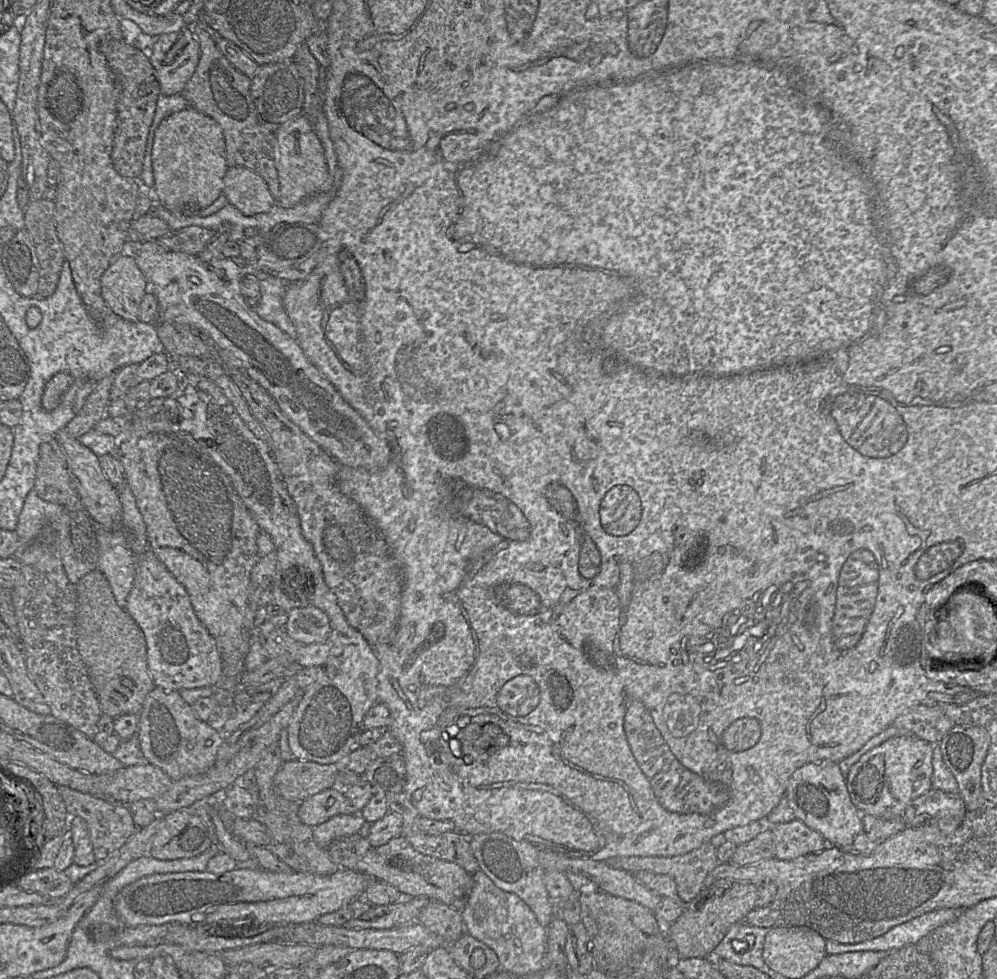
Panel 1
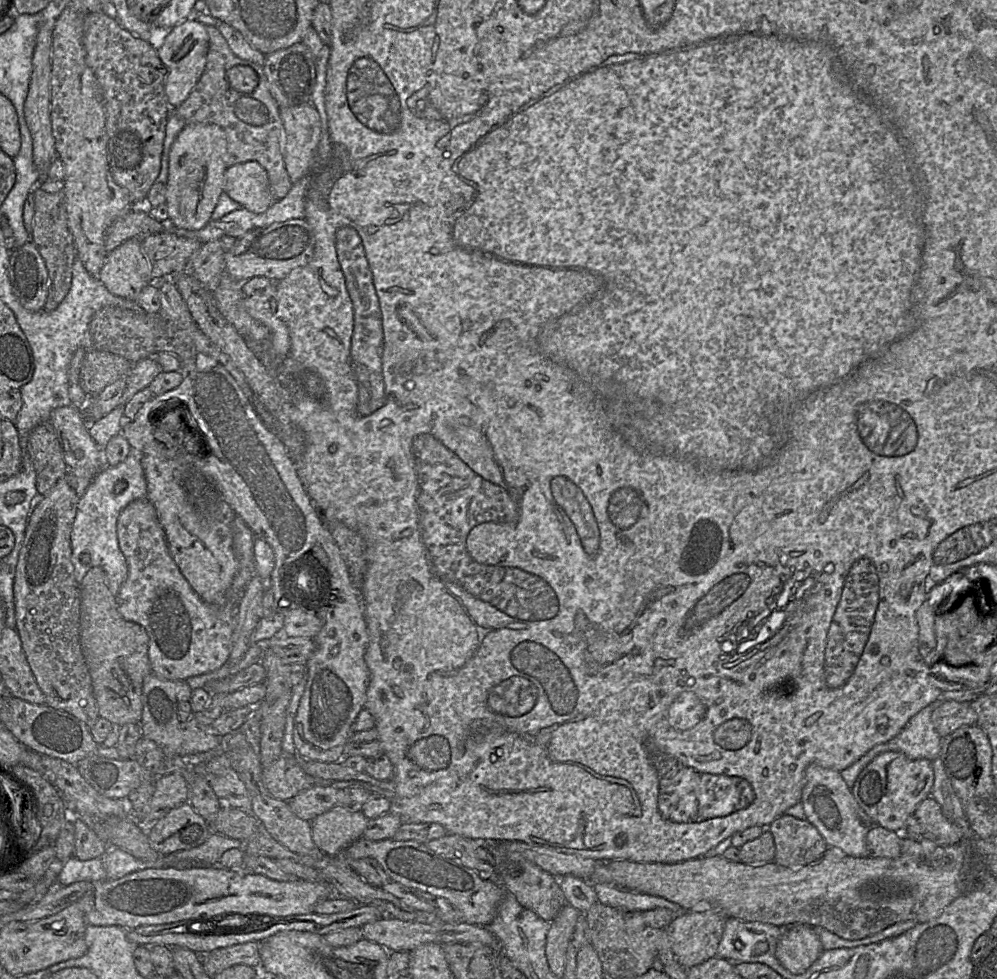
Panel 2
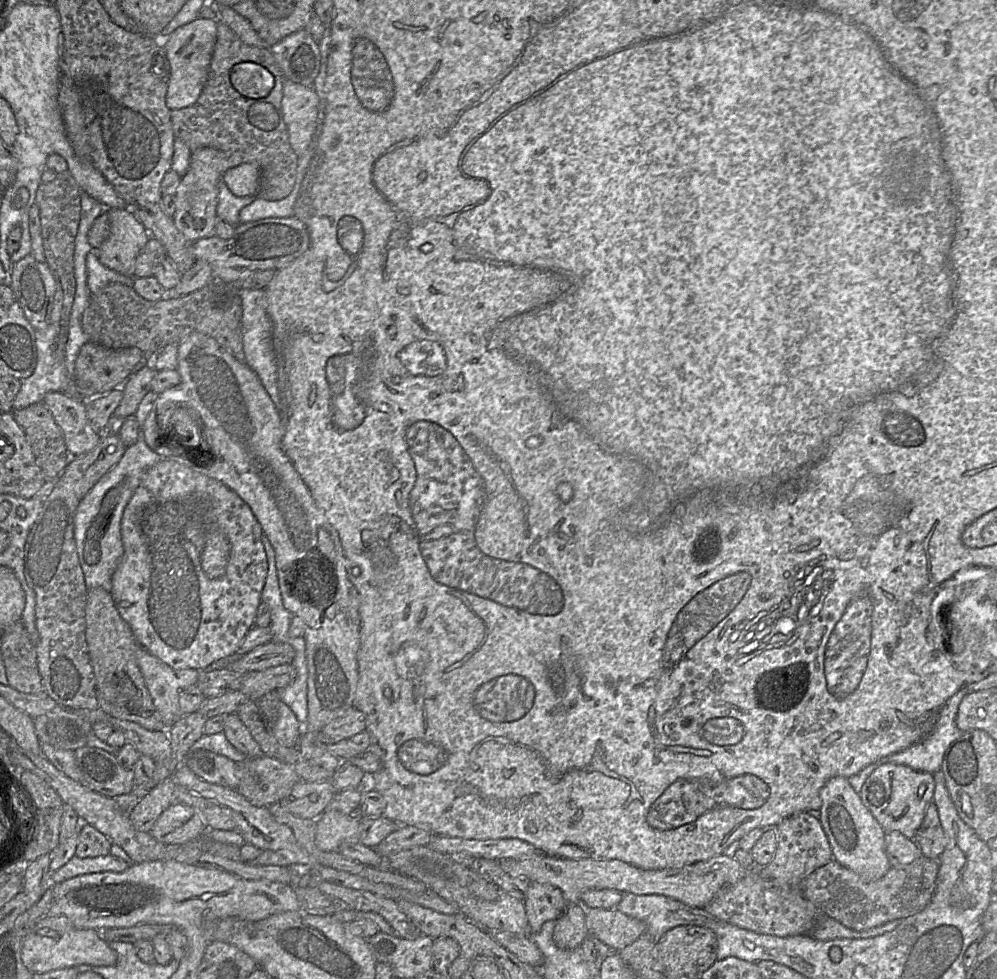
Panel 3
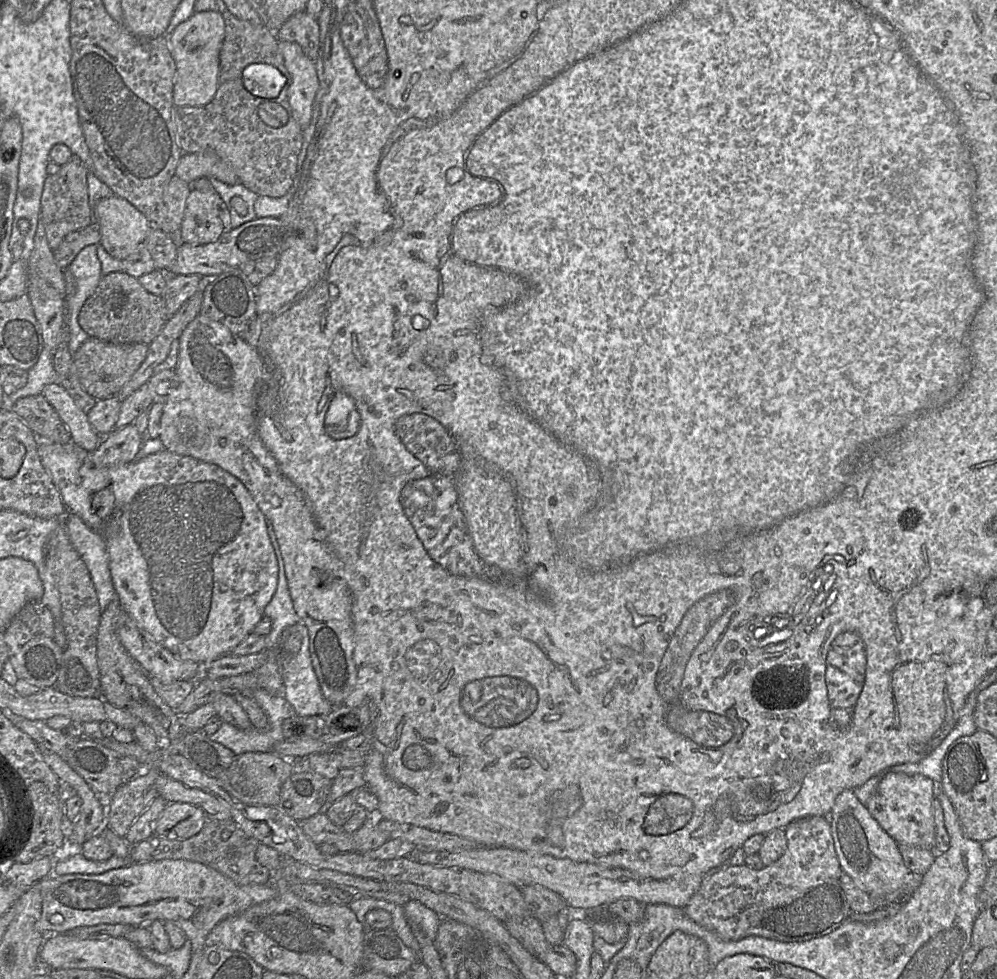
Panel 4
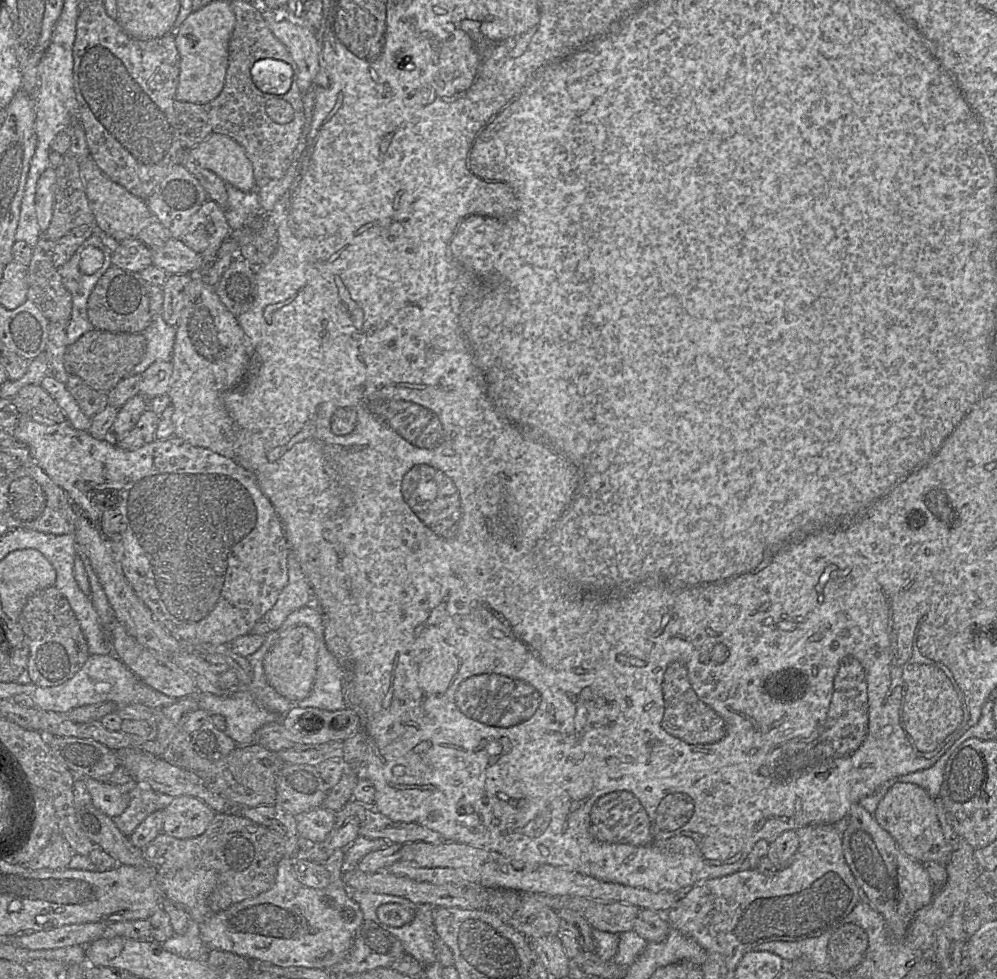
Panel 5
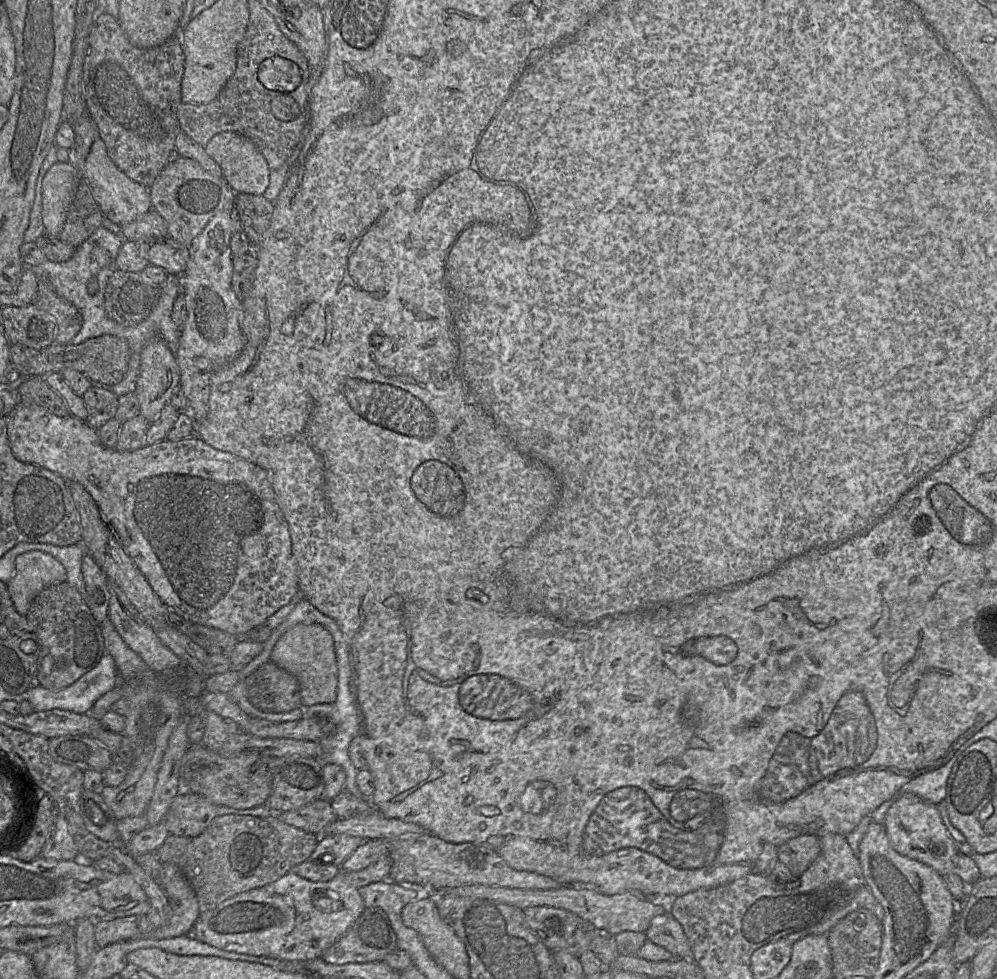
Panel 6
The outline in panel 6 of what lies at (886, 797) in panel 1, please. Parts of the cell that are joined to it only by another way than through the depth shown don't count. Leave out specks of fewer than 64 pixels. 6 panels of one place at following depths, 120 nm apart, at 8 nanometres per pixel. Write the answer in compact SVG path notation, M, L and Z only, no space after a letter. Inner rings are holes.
M911 793L904 794L888 809L883 825L891 846L900 855L931 867L940 876L955 874L965 885L971 886L981 878L971 857L960 853L956 848L935 804Z

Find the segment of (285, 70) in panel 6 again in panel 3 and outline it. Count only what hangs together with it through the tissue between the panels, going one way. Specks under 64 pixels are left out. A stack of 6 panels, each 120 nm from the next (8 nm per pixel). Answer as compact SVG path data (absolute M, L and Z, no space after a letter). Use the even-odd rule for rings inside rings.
M240 62L232 67L230 82L241 95L259 99L266 97L270 93L275 78L263 66L252 62Z

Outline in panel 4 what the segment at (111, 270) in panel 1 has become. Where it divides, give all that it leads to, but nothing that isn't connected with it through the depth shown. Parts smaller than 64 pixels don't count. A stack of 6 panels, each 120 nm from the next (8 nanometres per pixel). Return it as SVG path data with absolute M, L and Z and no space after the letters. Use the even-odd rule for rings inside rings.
M116 195L100 199L93 208L100 227L100 244L113 258L124 260L143 244L150 222L130 202Z

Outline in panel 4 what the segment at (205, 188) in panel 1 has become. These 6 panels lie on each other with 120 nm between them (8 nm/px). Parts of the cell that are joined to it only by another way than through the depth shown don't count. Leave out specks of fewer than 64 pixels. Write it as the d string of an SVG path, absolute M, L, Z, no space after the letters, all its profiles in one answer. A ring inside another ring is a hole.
M192 187L180 227L181 241L189 244L208 244L218 240L223 232L223 223L211 198Z

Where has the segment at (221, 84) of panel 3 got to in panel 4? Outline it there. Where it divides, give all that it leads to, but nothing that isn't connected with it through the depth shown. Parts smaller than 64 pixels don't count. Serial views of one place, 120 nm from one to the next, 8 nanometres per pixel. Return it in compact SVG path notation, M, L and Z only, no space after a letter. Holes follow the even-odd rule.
M227 9L221 14L225 24L225 34L219 53L216 93L213 99L203 106L173 105L174 135L183 153L213 150L221 159L232 166L239 183L244 184L258 196L282 197L293 184L303 141L303 129L293 117L287 96L291 77L285 68L283 56L278 47L278 40L273 31L270 31L262 23L254 25L248 21L240 20ZM253 63L272 65L287 78L286 84L277 97L272 99L261 98L251 94L244 87L242 72L246 66Z

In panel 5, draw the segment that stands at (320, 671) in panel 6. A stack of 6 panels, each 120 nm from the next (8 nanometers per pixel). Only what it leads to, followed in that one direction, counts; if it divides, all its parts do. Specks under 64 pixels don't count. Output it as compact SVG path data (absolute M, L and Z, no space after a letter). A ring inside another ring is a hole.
M306 626L293 628L264 658L265 676L269 685L291 702L297 703L303 700L313 688L317 670L317 654L316 633Z

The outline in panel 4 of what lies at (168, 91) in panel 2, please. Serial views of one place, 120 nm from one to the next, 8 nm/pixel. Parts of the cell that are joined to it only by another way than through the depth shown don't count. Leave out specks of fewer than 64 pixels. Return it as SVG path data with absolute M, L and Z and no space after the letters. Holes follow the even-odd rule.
M214 10L194 12L168 35L176 66L173 105L203 106L213 99L217 90L219 53L224 34L223 16L219 11Z

